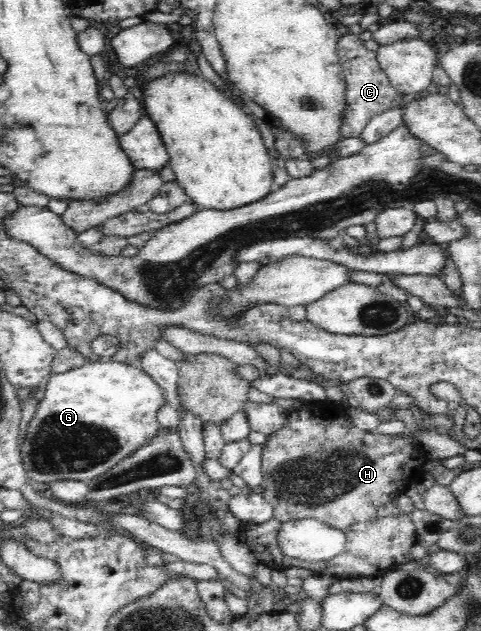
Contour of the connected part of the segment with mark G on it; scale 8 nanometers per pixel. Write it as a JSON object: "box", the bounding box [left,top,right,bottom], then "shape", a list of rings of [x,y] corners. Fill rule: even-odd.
{"box":[20,359,167,485],"shape":[[[113,359],[86,360],[80,367],[60,375],[51,375],[48,385],[41,392],[40,402],[20,451],[27,481],[47,485],[56,481],[88,483],[98,475],[104,475],[160,437],[163,427],[157,418],[158,411],[167,401],[166,390],[142,368]]]}

